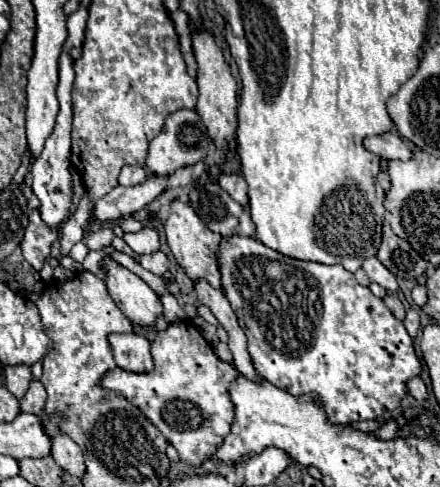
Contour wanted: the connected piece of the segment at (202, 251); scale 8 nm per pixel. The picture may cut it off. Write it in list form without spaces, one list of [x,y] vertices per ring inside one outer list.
[[[174,200],[170,204],[170,216],[166,218],[164,222],[164,230],[166,230],[166,238],[168,238],[168,246],[174,254],[174,258],[178,260],[178,264],[184,268],[184,272],[192,278],[192,280],[198,280],[198,278],[204,278],[208,280],[214,288],[220,288],[220,272],[218,272],[218,266],[216,266],[216,258],[214,258],[214,252],[222,240],[220,234],[214,234],[210,232],[202,222],[200,218],[196,216],[196,212],[182,200]]]

